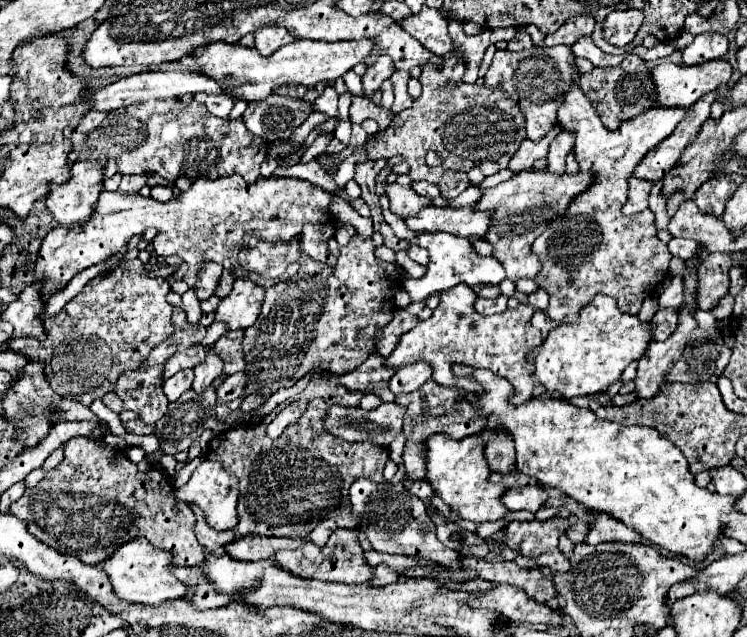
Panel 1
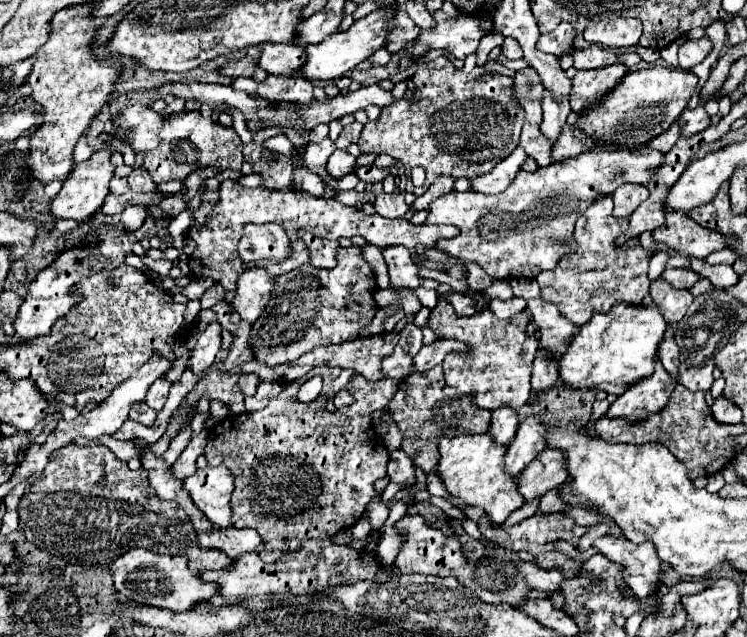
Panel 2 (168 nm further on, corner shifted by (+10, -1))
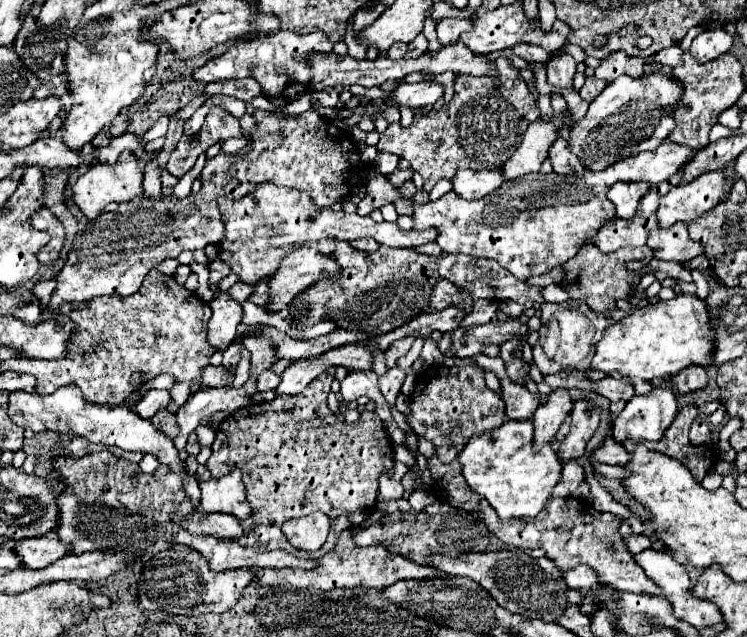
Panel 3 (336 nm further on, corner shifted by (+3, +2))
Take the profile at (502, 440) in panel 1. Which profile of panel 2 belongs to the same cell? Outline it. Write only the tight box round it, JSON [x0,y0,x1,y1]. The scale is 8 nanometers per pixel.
[489,406,519,444]

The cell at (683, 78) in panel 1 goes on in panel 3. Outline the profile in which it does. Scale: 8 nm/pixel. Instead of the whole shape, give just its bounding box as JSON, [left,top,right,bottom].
[568,71,682,171]

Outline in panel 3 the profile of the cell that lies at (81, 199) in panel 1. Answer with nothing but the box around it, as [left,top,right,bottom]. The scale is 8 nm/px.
[72,151,142,219]

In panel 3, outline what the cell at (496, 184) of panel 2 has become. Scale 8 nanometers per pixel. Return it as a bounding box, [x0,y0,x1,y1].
[452,169,504,199]

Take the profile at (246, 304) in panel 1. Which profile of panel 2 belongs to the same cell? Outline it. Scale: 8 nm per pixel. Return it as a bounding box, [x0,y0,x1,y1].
[233,268,275,324]

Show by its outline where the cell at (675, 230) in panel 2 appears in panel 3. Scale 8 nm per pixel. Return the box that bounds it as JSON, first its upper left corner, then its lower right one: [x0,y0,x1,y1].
[648,223,704,261]

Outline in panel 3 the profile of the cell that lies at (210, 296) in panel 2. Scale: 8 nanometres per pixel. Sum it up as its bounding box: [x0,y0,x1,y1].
[228,281,254,303]

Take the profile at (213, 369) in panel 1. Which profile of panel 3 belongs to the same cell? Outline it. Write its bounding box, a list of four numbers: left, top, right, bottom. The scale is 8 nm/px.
[208,293,242,351]

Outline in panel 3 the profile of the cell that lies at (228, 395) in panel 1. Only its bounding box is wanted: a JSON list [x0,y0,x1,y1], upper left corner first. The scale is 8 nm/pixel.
[256,371,280,393]

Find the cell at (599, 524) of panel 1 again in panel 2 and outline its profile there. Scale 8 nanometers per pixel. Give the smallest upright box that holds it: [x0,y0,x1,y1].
[593,536,661,610]

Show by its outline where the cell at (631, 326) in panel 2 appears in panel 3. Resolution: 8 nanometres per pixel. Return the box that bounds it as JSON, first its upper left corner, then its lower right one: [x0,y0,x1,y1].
[592,295,712,379]

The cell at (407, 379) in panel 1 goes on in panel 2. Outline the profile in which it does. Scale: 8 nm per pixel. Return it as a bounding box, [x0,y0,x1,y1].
[415,338,467,372]

